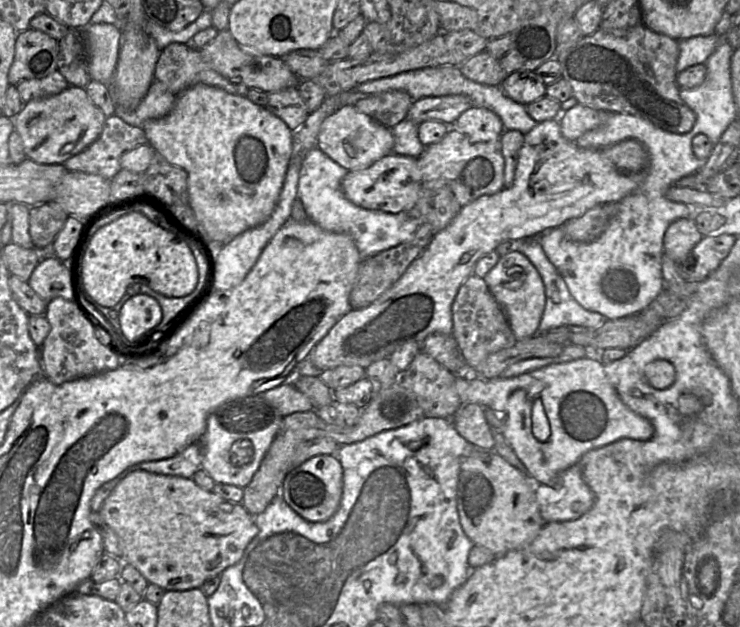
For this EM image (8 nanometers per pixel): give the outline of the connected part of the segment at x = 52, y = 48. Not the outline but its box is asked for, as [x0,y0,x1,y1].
[8,29,58,85]

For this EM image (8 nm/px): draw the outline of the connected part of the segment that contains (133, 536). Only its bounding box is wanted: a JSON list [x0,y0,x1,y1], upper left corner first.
[98,470,258,591]

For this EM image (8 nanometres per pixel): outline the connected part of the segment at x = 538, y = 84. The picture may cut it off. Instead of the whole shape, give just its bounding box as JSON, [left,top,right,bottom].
[500,71,547,105]

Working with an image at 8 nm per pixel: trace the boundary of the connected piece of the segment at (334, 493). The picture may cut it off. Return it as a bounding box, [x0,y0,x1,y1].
[279,454,343,522]

